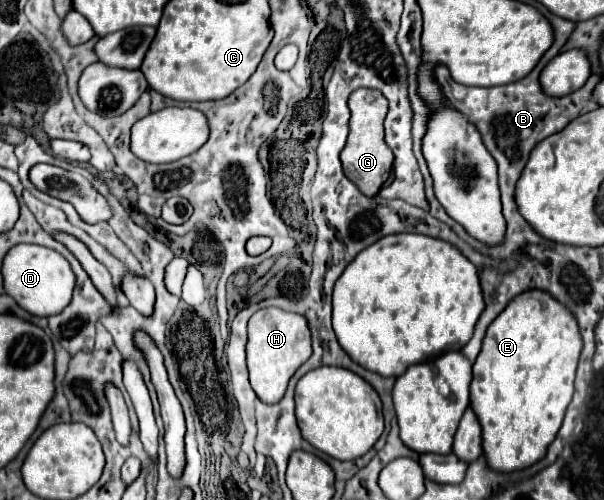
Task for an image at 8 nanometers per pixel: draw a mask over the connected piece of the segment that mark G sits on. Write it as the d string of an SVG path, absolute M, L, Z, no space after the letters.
M359 88L349 98L349 110L351 110L351 132L347 138L347 144L341 152L341 164L343 174L369 198L377 196L385 180L389 178L391 166L393 166L393 152L385 144L383 136L383 120L387 114L387 98L379 90Z

